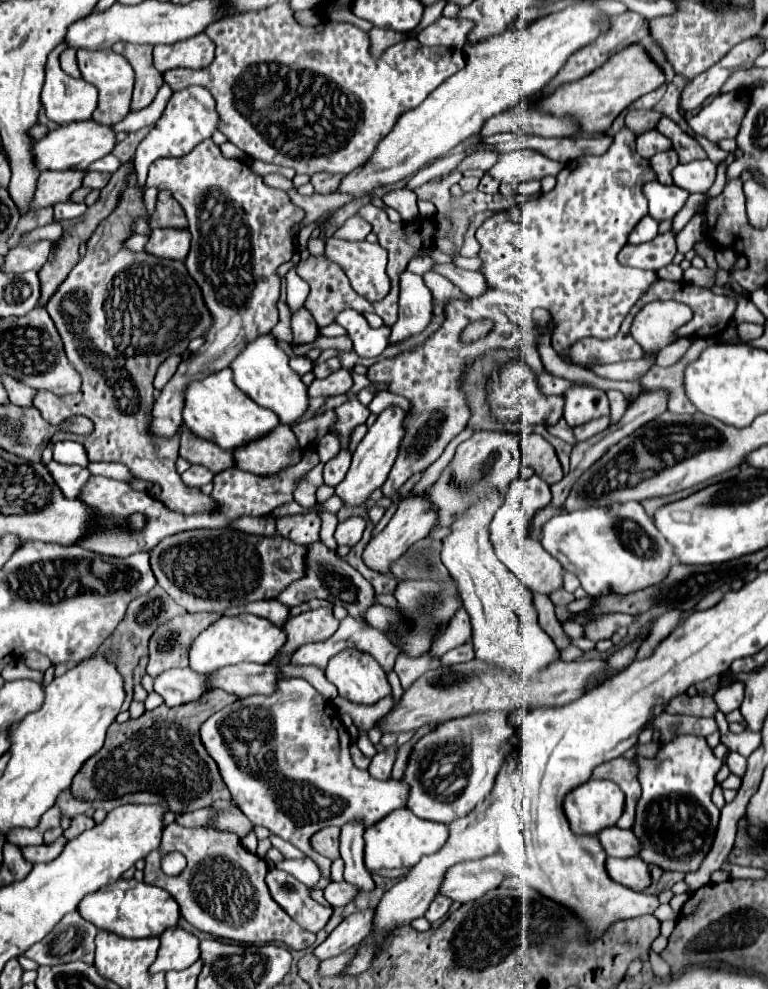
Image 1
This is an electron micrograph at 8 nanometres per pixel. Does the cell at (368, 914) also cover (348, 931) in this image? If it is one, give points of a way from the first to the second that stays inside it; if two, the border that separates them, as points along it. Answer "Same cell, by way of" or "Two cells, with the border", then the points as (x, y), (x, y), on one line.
Same cell, by way of (356, 926)

